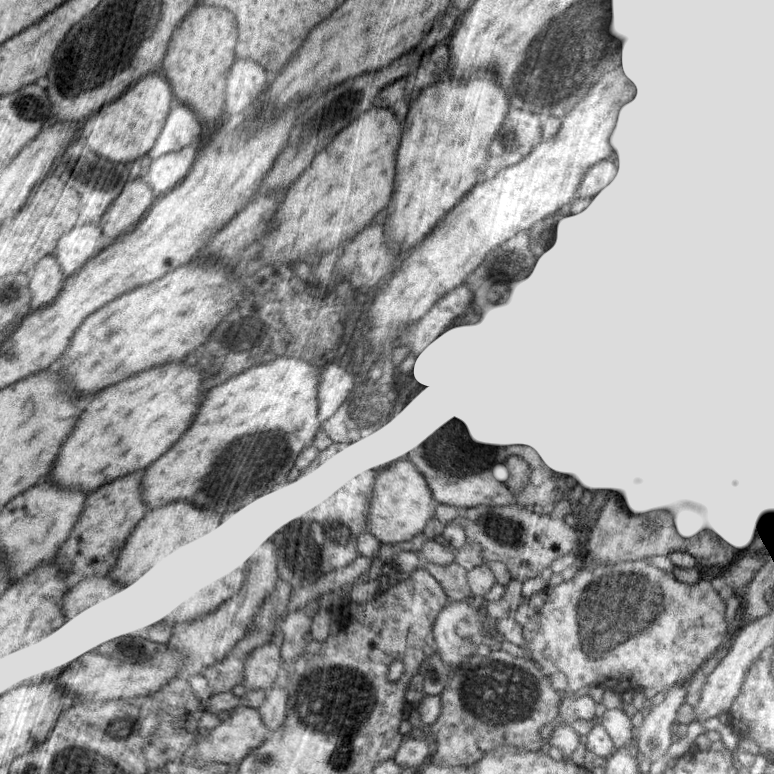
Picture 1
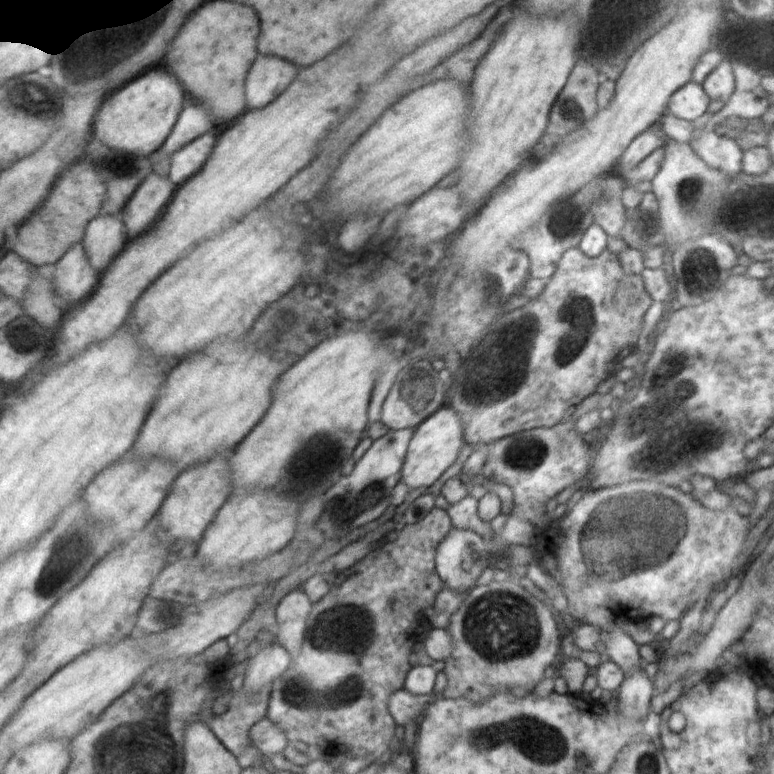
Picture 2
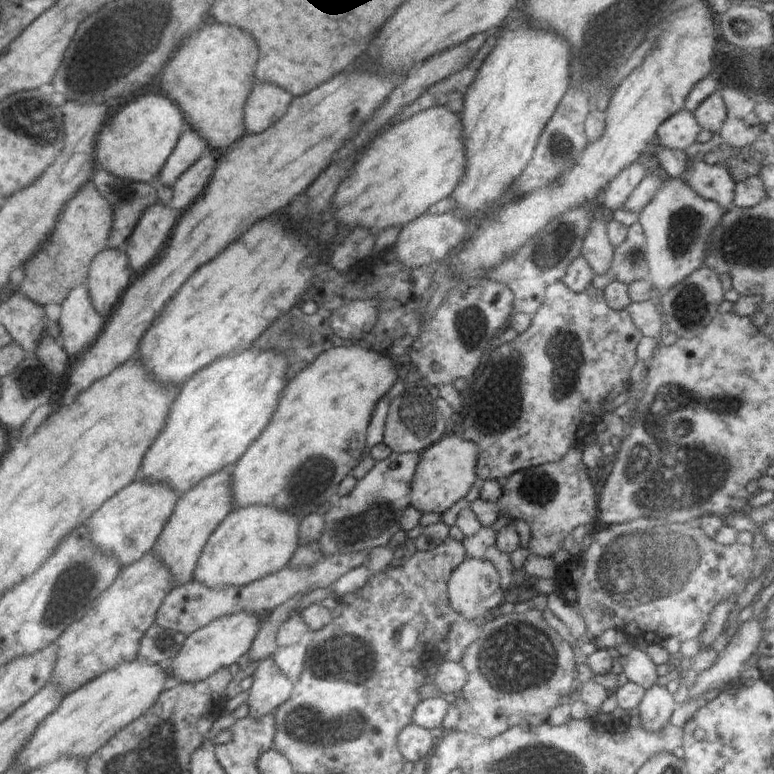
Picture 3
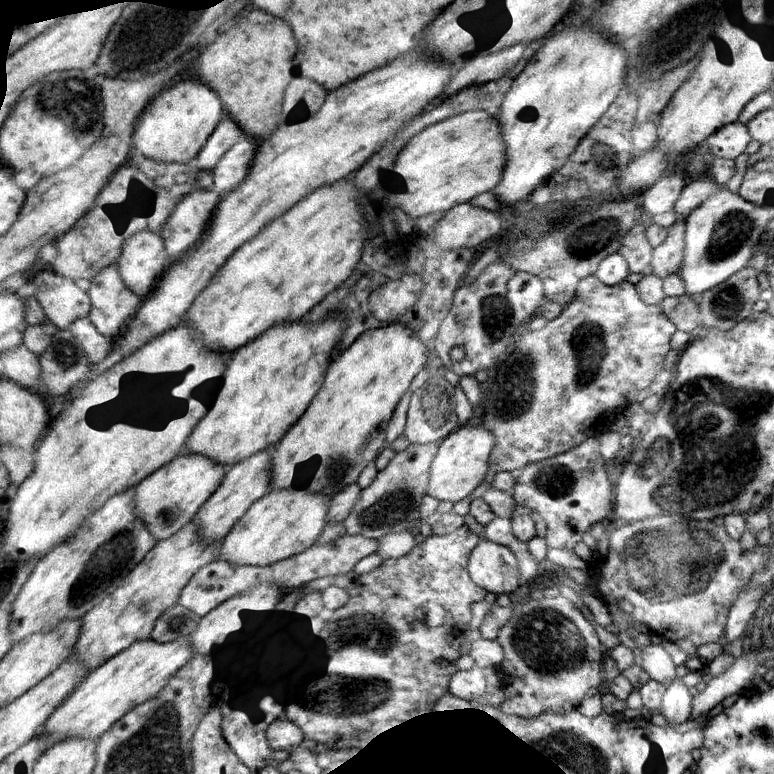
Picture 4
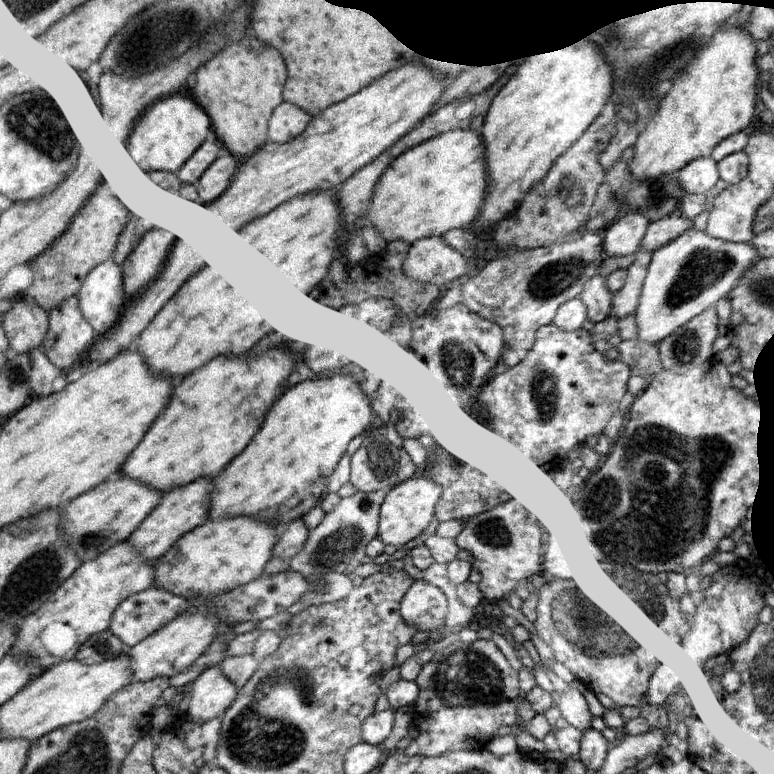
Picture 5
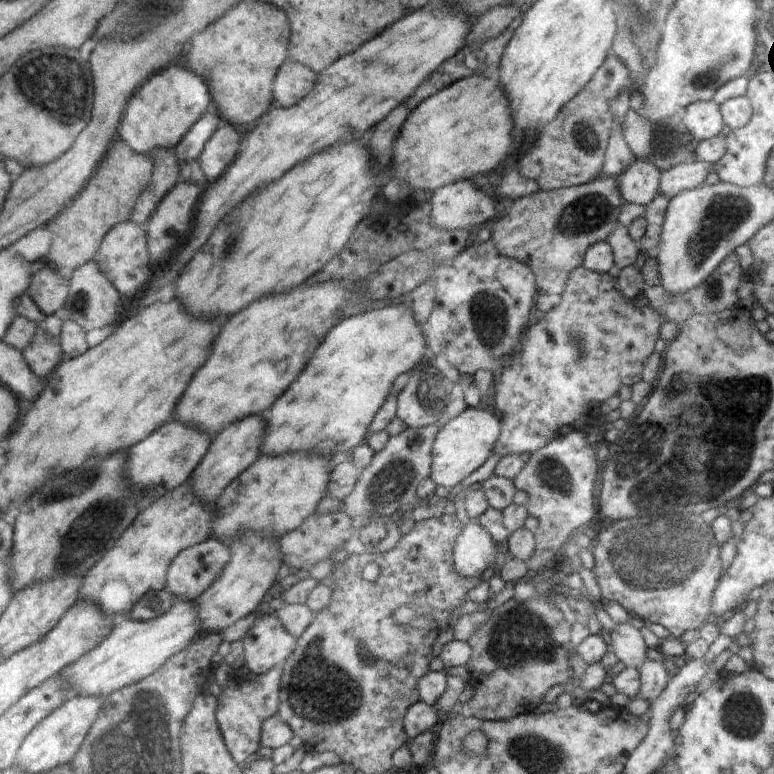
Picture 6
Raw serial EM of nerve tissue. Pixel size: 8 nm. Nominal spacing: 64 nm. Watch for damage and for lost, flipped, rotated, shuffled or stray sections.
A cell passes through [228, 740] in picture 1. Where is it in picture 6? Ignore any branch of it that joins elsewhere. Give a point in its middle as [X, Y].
[268, 645]

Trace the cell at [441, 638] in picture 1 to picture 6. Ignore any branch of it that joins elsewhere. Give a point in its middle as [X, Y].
[475, 551]

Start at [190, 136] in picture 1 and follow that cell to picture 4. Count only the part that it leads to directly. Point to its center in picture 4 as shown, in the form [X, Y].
[227, 135]

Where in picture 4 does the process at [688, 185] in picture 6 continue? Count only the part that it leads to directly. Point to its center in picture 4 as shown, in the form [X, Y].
[696, 193]

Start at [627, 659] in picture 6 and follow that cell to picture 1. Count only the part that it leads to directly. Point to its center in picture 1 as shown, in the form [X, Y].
[619, 726]

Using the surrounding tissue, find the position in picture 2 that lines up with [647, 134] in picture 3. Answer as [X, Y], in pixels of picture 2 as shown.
[656, 105]

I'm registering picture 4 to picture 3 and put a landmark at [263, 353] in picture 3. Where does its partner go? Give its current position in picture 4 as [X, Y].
[306, 335]

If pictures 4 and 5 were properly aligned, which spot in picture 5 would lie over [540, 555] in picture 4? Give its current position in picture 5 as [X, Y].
[472, 598]

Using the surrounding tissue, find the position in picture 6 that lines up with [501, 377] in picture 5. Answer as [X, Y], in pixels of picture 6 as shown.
[534, 325]

